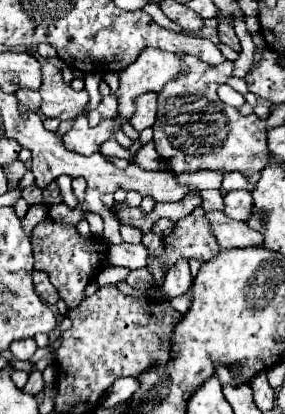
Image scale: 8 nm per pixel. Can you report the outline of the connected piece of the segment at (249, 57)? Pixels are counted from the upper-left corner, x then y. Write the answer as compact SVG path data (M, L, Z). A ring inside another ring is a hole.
M235 16L233 18L233 28L235 28L242 48L238 59L234 62L235 70L233 71L233 77L244 78L249 72L254 59L255 44L247 31L243 16Z

